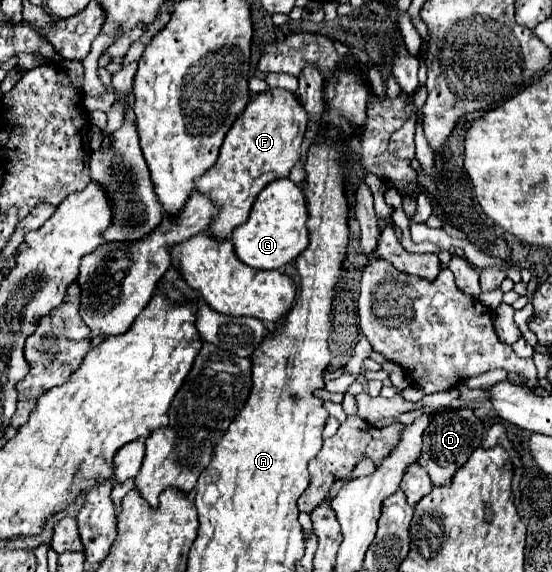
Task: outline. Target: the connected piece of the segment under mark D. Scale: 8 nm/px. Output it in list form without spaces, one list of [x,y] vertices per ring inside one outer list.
[[[472,410],[436,414],[424,432],[424,446],[420,458],[420,464],[426,468],[432,486],[448,486],[452,482],[454,472],[468,460],[470,452],[482,444],[484,436],[486,436],[486,426],[482,424],[482,420],[474,416]]]

